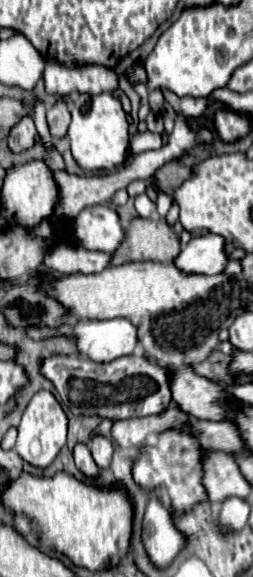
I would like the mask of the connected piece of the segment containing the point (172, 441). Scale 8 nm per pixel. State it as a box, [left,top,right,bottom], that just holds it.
[132,430,206,514]

